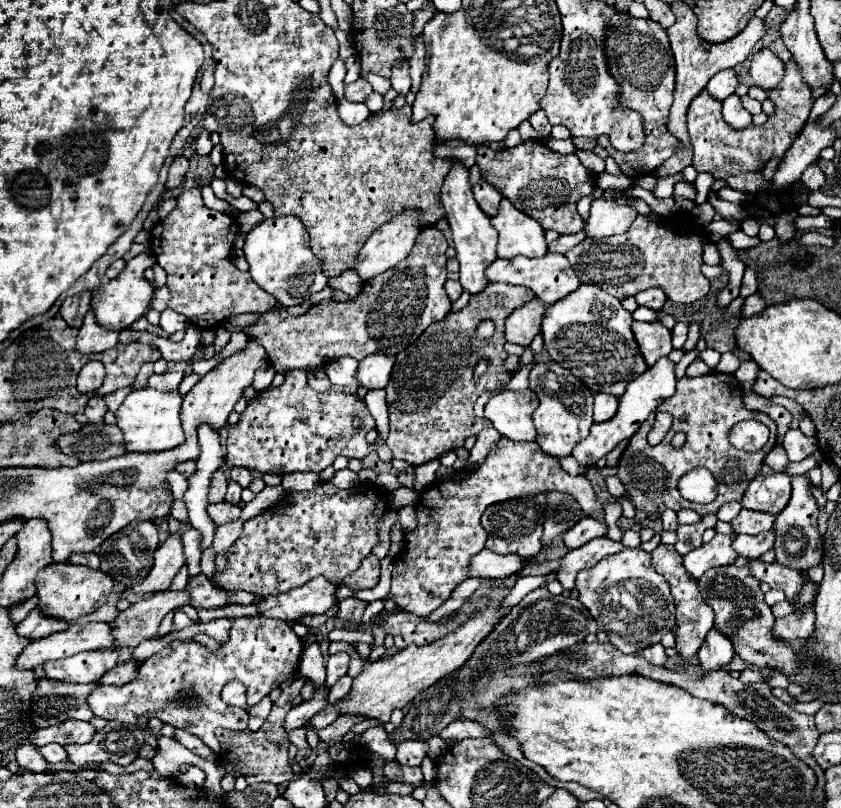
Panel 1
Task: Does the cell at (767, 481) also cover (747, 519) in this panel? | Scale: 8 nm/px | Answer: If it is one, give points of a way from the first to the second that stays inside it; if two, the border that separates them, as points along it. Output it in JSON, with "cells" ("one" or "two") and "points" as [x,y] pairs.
{"cells":"two","points":[[743,507],[747,508],[748,510],[757,510],[760,512],[767,512],[776,515]]}

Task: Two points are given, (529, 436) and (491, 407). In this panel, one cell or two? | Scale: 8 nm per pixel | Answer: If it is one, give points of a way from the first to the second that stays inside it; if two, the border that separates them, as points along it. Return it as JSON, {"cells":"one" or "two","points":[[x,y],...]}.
{"cells":"one","points":[[521,435]]}

